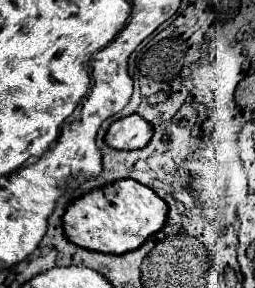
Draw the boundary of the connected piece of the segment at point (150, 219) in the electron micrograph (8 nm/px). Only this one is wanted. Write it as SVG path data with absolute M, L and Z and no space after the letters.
M120 179L104 187L92 189L90 193L72 201L62 217L62 227L66 239L82 249L122 255L140 247L150 235L160 231L166 223L166 215L168 215L168 205L152 189L144 187L134 179Z

